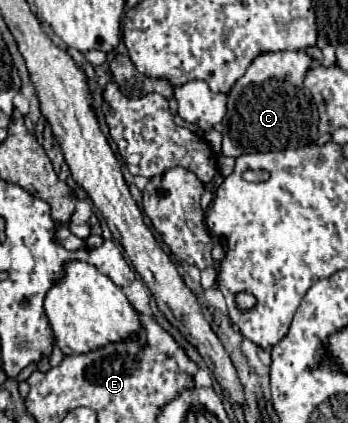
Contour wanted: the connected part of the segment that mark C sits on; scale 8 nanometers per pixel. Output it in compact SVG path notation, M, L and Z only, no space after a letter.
M281 51L281 53L261 53L253 59L245 75L233 85L229 91L227 115L223 119L223 147L221 153L227 157L239 157L245 153L257 151L279 151L279 149L295 149L311 145L317 131L317 107L309 89L305 89L305 69L311 67L311 57L305 51Z

